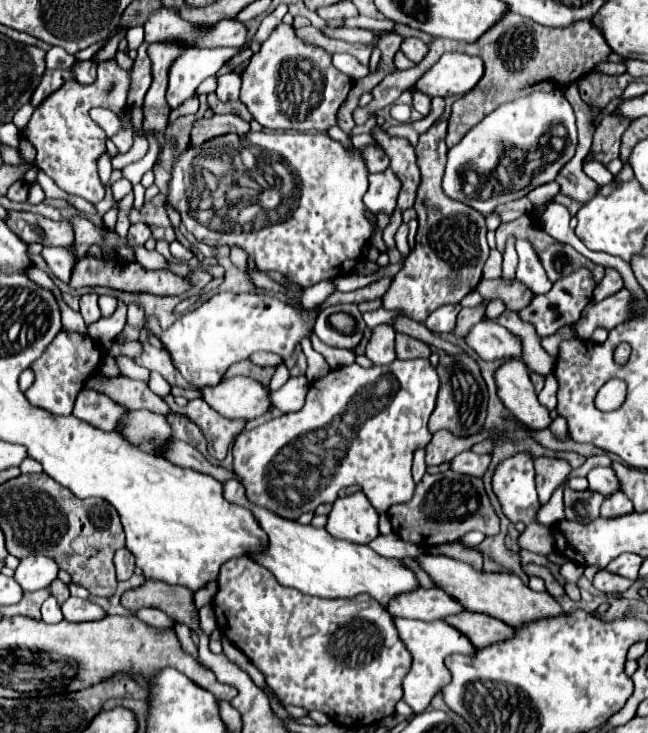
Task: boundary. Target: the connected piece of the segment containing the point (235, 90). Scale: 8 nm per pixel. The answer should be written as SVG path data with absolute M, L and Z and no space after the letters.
M231 71L227 75L221 75L219 79L219 85L217 85L217 97L221 101L227 101L227 99L239 99L239 89L241 89L241 77L239 73Z

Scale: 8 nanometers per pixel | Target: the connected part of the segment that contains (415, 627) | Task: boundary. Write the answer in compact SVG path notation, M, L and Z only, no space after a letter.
M395 617L395 627L399 631L399 637L403 639L405 647L411 651L413 655L413 667L409 671L409 675L403 681L403 701L415 711L421 713L427 709L427 705L431 703L431 699L443 691L443 687L451 681L451 673L445 667L445 659L453 653L465 653L465 655L475 655L477 649L475 645L453 625L449 625L447 621L415 621L415 619L403 619L403 617Z

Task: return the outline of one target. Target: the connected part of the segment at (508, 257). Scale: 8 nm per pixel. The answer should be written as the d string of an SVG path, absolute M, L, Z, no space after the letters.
M515 239L507 241L505 253L503 253L503 275L505 279L513 279L515 277L515 263L517 263L517 255L515 255Z

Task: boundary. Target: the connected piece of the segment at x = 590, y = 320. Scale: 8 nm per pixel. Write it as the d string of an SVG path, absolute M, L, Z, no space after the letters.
M621 289L603 301L587 303L577 321L577 335L583 339L583 335L593 335L597 327L611 331L615 325L625 323L629 319L629 295L627 289Z

